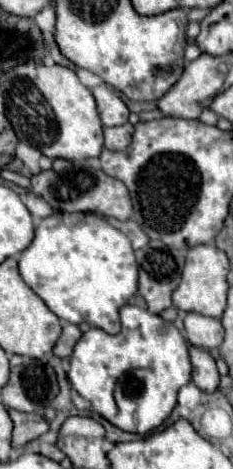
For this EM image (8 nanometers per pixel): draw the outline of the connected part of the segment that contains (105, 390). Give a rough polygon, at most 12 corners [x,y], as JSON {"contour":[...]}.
{"contour":[[125,304],[121,332],[89,328],[69,382],[145,434],[191,382],[187,340]]}

